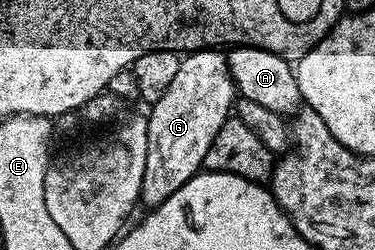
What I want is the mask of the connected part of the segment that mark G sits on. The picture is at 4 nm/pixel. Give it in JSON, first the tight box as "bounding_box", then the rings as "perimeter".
{"bounding_box":[139,49,236,208],"perimeter":[[[222,49],[193,50],[180,61],[177,76],[173,76],[173,84],[165,88],[165,96],[161,96],[161,100],[153,103],[150,107],[151,114],[146,115],[149,144],[145,156],[145,176],[141,176],[139,193],[139,202],[142,205],[154,208],[165,204],[165,200],[169,200],[169,196],[173,196],[173,192],[177,192],[181,184],[185,184],[203,170],[205,152],[209,152],[209,144],[217,140],[217,132],[221,132],[227,119],[232,117],[236,101],[235,81],[231,79],[227,67],[227,55]]]}

